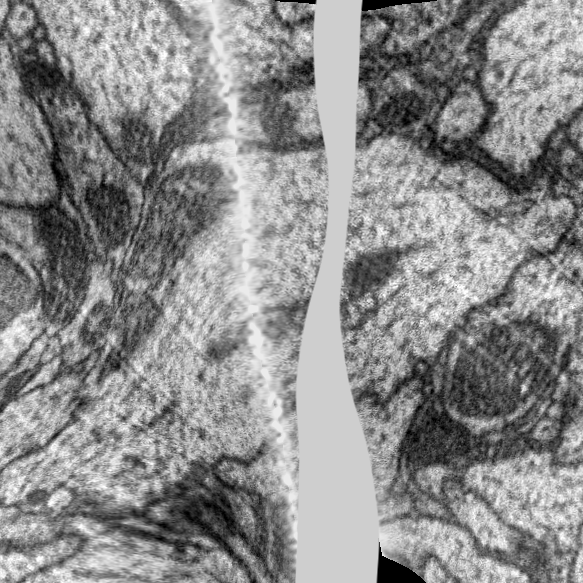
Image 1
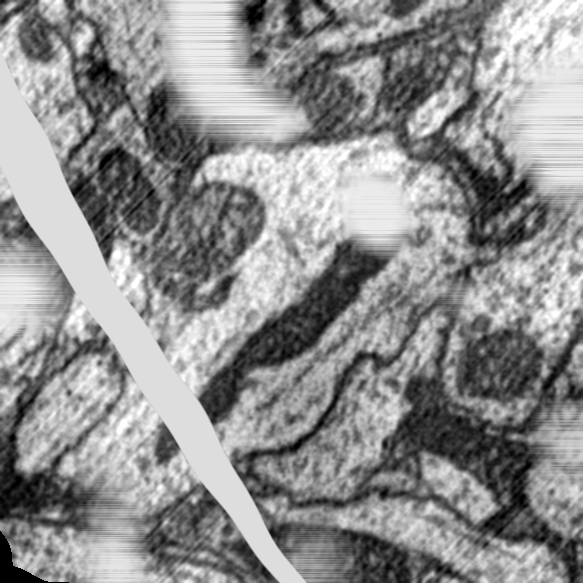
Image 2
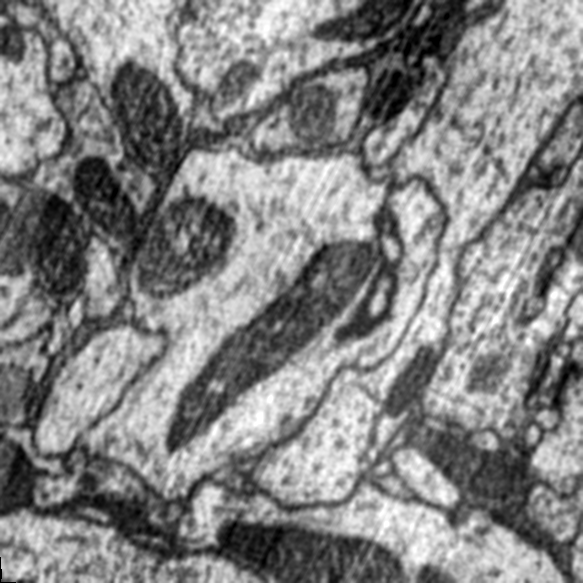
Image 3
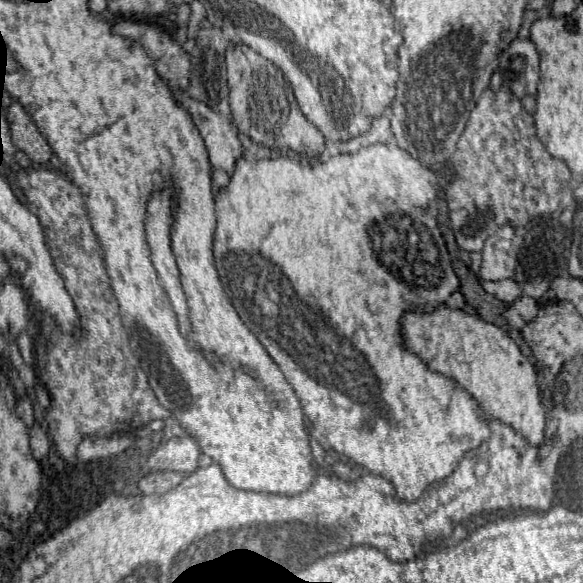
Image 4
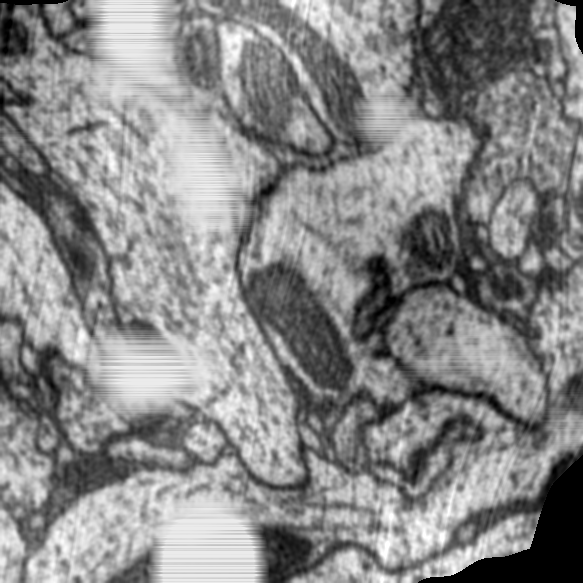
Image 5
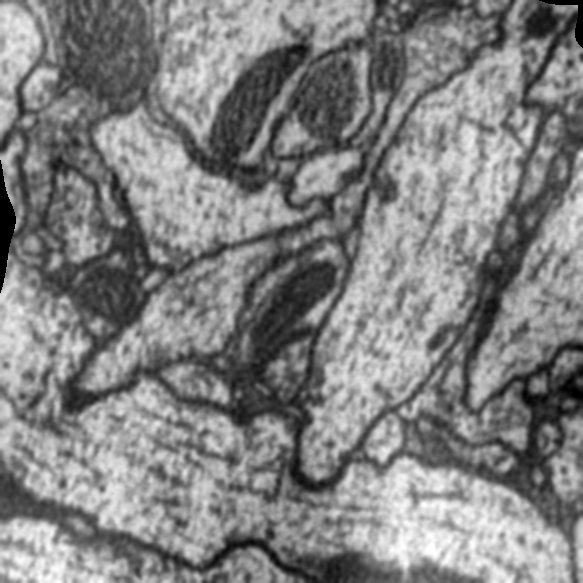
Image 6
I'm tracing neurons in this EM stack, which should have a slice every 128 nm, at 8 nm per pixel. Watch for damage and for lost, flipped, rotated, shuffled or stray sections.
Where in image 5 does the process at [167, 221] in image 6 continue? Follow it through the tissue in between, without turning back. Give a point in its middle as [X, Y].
[306, 263]

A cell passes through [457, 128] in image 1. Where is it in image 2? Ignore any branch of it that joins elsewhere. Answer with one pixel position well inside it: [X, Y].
[429, 117]

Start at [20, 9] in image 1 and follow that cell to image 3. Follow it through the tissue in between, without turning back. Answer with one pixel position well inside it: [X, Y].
[60, 67]

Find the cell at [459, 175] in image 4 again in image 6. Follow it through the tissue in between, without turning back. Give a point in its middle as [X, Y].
[61, 135]

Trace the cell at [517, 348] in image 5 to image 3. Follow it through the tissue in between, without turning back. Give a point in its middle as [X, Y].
[90, 384]

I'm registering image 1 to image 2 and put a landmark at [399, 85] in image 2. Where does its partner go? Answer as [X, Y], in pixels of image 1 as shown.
[392, 106]

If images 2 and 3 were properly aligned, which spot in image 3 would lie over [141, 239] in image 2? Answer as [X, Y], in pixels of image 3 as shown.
[122, 251]

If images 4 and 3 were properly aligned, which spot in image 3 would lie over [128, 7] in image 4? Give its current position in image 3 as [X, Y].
[466, 11]

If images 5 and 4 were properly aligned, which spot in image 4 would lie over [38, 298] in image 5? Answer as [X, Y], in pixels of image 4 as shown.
[37, 292]

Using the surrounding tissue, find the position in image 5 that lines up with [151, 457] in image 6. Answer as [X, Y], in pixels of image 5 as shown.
[427, 460]

